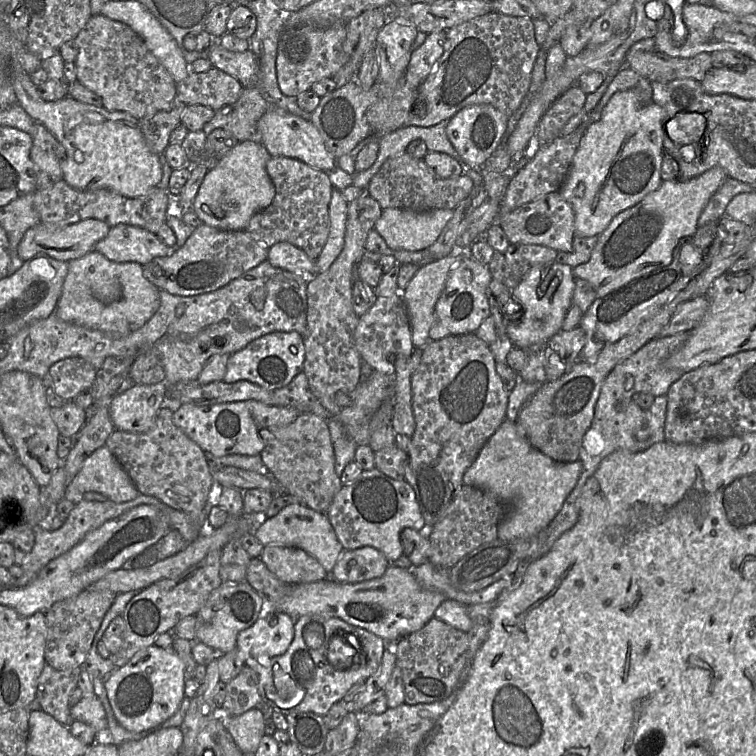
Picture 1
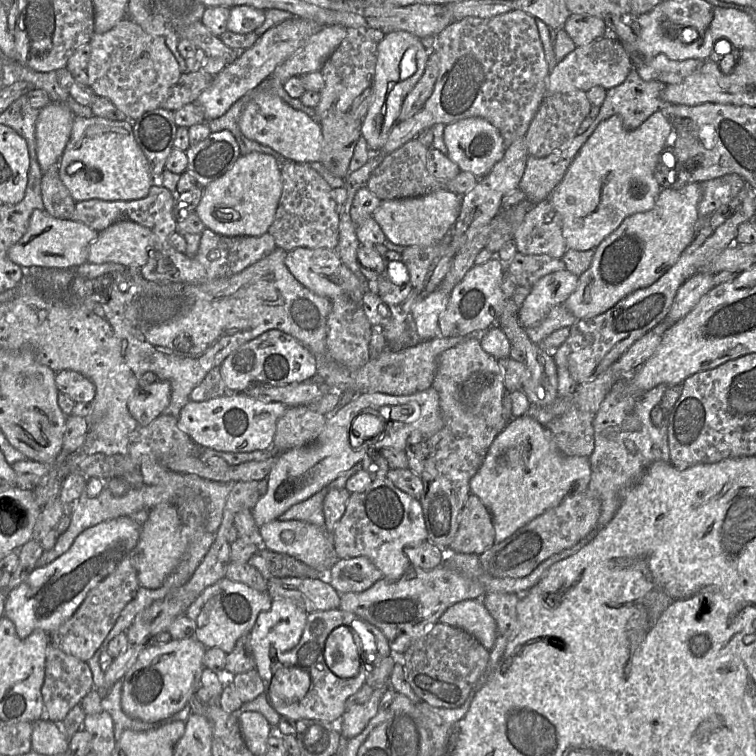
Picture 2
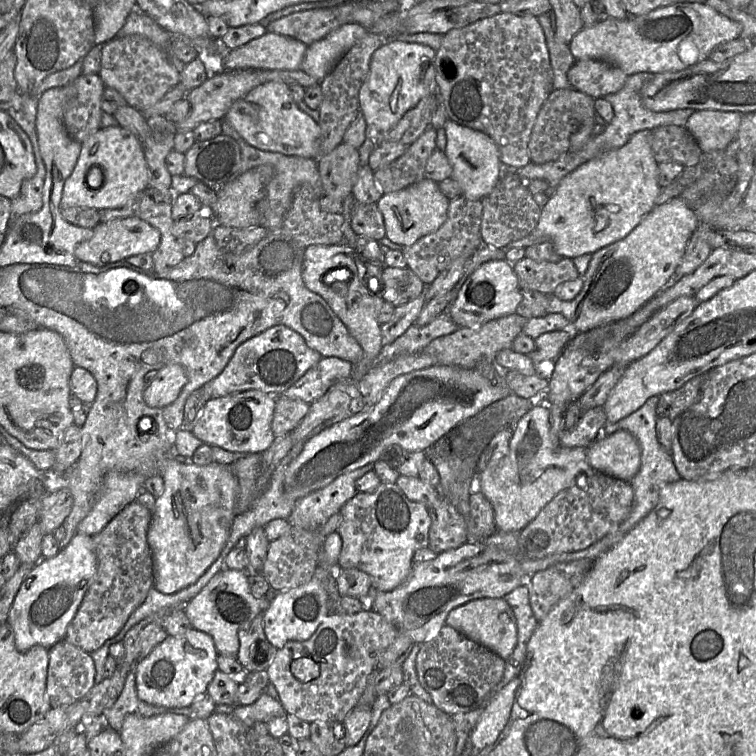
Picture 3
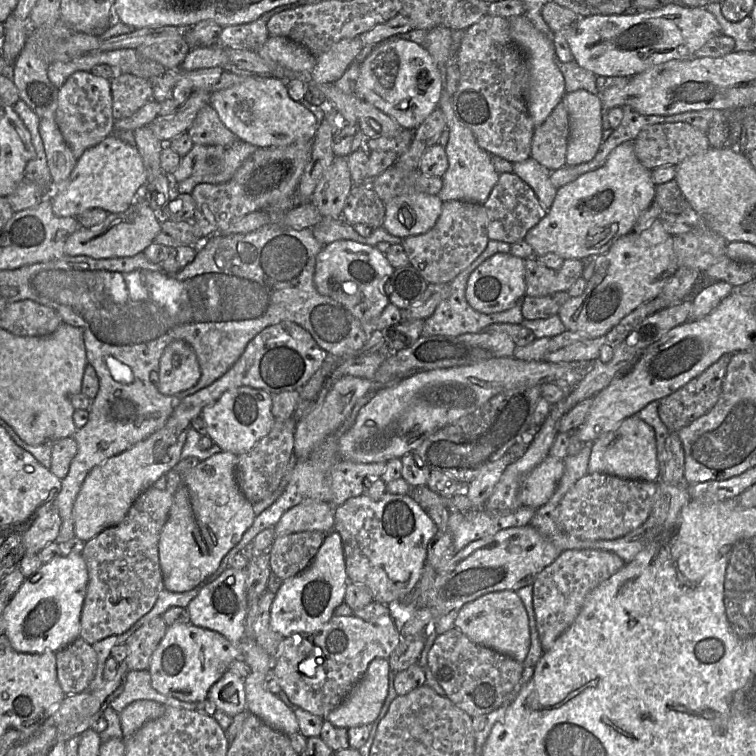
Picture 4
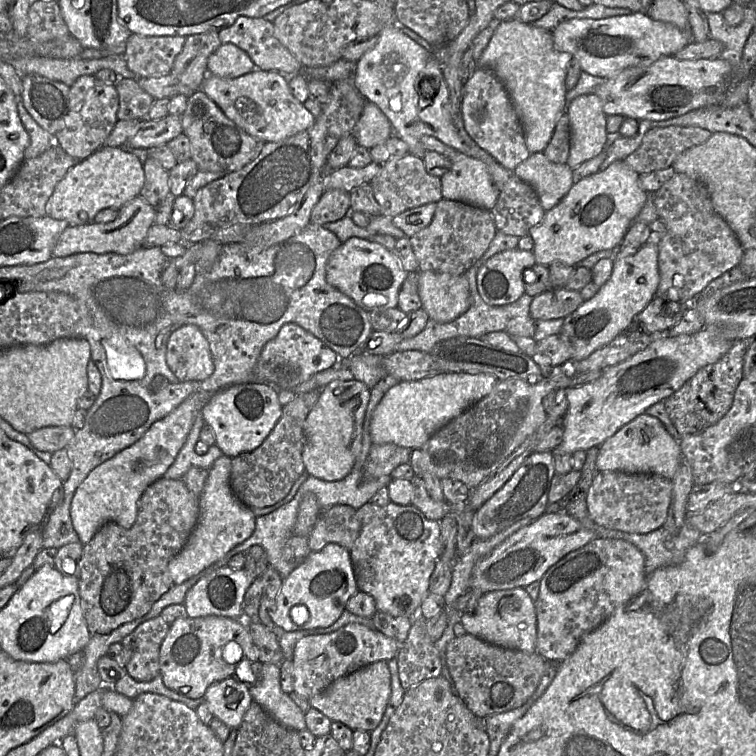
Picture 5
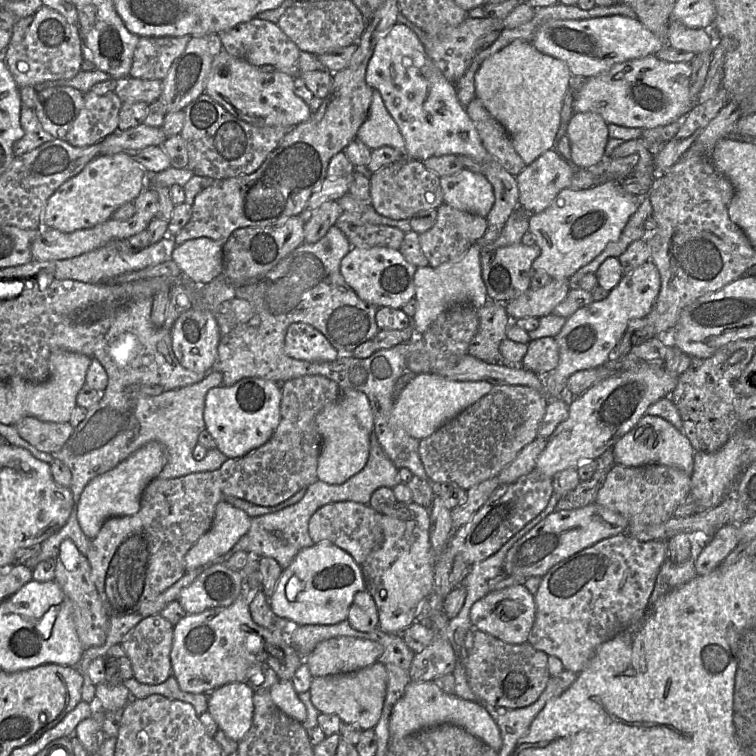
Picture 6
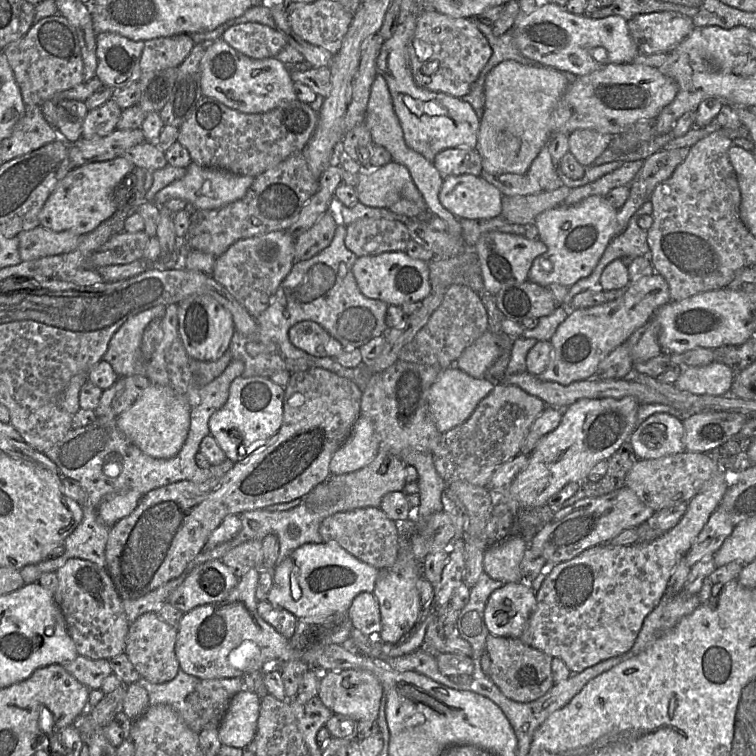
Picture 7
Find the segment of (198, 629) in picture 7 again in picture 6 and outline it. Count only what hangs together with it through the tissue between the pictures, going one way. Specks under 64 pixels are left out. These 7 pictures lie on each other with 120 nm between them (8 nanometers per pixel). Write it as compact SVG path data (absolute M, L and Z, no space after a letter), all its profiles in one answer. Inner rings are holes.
M248 555L248 561L243 568L242 594L229 606L207 609L198 614L187 614L175 626L173 643L170 653L172 675L176 678L179 687L184 692L209 694L216 688L232 682L247 683L253 675L261 675L261 667L266 665L270 655L282 658L284 651L280 646L290 644L287 642L286 633L272 632L256 624L250 614L250 588L247 584L248 576L259 570L260 557Z

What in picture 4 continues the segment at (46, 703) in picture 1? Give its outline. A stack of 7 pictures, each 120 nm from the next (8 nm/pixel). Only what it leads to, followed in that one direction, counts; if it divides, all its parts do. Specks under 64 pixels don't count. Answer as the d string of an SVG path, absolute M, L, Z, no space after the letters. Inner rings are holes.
M82 638L55 653L58 682L66 695L85 691L94 678L97 654Z

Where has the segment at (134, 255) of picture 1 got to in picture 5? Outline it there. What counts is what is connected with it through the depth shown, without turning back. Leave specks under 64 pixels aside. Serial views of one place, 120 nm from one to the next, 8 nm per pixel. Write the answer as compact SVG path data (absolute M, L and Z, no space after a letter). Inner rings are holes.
M141 196L127 202L118 210L115 220L108 223L88 223L67 227L57 238L52 249L53 257L65 257L77 253L117 253L126 255L142 246L149 228L155 221L155 209Z

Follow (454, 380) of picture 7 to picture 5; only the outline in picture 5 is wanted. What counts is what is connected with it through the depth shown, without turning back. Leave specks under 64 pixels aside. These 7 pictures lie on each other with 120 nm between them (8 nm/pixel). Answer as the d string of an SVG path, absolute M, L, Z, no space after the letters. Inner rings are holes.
M446 372L391 387L375 408L370 421L372 444L395 444L413 450L421 447L436 431L486 397L498 383L486 373Z

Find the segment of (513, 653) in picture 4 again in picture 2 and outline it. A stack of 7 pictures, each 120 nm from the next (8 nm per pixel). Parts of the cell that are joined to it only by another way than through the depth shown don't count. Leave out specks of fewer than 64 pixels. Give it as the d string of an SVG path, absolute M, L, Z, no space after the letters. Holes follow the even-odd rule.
M467 599L450 606L438 621L462 629L488 651L494 647L497 625L480 599Z

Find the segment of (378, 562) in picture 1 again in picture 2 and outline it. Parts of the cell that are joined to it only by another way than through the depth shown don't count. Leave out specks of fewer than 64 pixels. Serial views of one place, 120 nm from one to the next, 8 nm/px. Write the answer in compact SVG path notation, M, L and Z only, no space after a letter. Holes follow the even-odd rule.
M364 556L339 559L321 580L331 585L339 594L359 593L370 588L382 578L382 572Z

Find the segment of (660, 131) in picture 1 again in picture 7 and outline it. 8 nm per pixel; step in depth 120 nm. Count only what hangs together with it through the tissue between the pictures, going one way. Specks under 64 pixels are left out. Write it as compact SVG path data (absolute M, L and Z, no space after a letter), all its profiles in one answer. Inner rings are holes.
M592 195L574 206L561 205L540 214L535 225L539 239L547 245L547 252L537 257L528 274L528 281L540 286L558 284L571 287L589 276L617 233L617 214L606 196Z

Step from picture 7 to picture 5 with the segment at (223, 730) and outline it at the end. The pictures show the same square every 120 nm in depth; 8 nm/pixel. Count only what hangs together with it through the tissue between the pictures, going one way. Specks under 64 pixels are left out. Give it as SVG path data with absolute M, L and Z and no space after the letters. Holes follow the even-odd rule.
M234 675L212 684L206 690L204 701L209 710L231 730L239 728L253 701L249 686Z

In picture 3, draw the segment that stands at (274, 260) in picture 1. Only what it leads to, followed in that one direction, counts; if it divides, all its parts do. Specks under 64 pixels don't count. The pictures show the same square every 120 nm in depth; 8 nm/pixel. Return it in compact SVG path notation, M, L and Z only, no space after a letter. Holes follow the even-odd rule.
M310 245L305 248L302 265L302 279L305 286L327 302L363 349L363 357L354 366L350 376L354 381L363 379L376 365L376 359L383 347L381 325L377 320L378 313L385 302L381 287L383 268L384 265L365 260L355 248L347 245ZM338 269L347 273L346 280L338 288L326 285L323 277Z

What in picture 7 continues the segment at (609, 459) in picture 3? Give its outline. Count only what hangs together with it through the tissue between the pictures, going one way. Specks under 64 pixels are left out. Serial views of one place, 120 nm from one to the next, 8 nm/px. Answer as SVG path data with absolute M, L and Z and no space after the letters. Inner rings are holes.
M655 413L637 426L628 442L639 460L658 459L684 453L683 434L682 419L669 413Z

